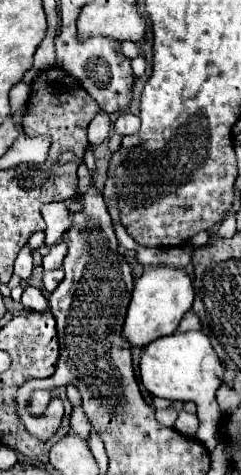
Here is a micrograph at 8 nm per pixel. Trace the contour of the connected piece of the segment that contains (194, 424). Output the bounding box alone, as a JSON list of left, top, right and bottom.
[175,411,199,437]

